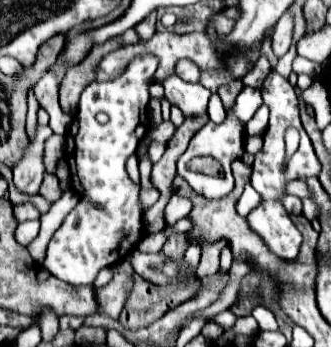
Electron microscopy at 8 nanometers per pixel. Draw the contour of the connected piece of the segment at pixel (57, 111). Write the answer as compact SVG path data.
M49 69L35 85L33 85L33 93L39 101L39 105L49 113L51 117L51 129L57 135L65 135L67 127L71 123L71 117L65 117L65 113L59 107L59 99L57 99L57 91L59 91L59 81L57 81L57 73L55 69Z

